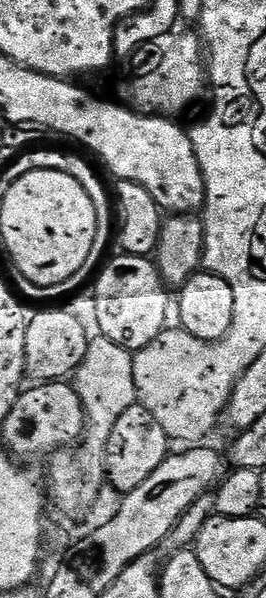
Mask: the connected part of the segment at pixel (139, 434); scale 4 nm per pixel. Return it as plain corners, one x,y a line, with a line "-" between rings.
134,403
116,421
112,428
112,436
108,441
106,474
109,487
114,487
118,494
136,490
152,475
152,470
160,467
166,457
171,455
172,441
164,434
164,426
156,422
156,414
152,414
143,404

